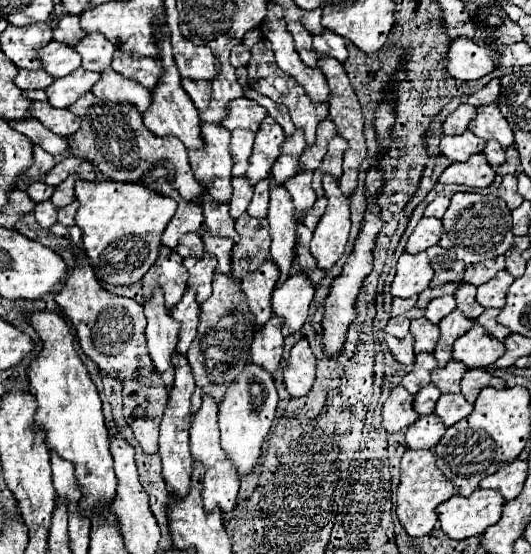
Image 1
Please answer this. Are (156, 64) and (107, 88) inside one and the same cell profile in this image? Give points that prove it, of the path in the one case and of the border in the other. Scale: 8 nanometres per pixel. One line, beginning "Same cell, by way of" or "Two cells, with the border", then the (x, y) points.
Two cells, with the border (111, 68), (129, 80), (138, 81), (139, 84), (153, 92)

